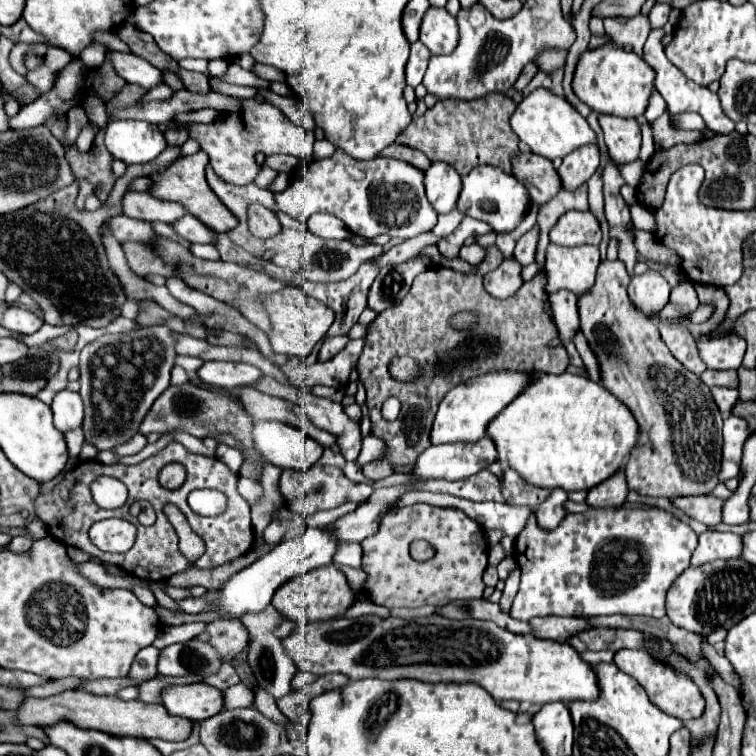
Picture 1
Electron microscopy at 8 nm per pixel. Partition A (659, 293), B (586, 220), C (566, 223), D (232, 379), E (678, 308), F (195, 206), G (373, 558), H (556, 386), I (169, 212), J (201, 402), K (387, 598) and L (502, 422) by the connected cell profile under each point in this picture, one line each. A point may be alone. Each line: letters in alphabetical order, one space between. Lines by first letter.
A
B C
D
E
F
G K
H L
I
J

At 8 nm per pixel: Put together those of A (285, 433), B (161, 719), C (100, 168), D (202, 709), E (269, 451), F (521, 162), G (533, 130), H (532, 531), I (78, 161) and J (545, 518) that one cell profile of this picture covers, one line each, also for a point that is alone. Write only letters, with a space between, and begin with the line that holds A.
A E
B
C I
D
F
G
H
J

